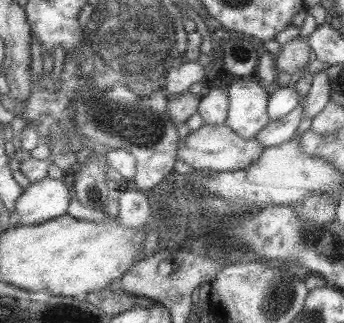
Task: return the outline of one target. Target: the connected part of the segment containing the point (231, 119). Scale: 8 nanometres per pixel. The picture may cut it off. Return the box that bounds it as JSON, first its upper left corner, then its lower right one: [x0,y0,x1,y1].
[223,76,269,139]

